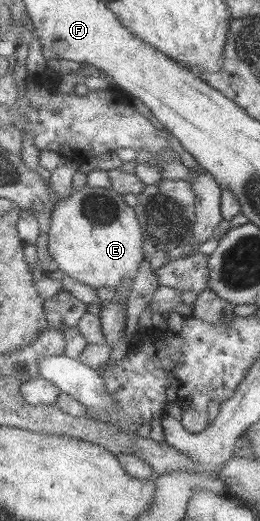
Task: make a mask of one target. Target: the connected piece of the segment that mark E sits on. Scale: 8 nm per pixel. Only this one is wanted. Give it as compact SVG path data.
M86 185L67 198L56 199L50 229L47 232L50 236L50 254L58 263L59 269L94 289L117 288L124 280L134 281L137 271L149 256L142 251L145 242L144 230L135 208L130 207L120 193L102 187Z

